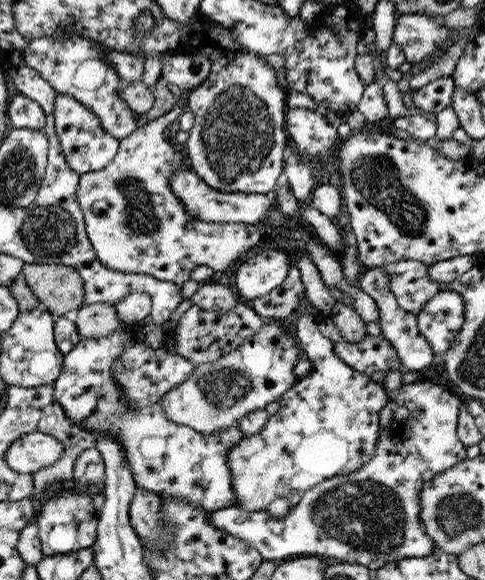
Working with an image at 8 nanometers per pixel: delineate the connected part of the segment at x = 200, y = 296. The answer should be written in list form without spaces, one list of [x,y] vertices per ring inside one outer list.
[[[209,281],[203,282],[190,299],[194,305],[220,314],[230,312],[241,300],[236,299],[228,286]]]

